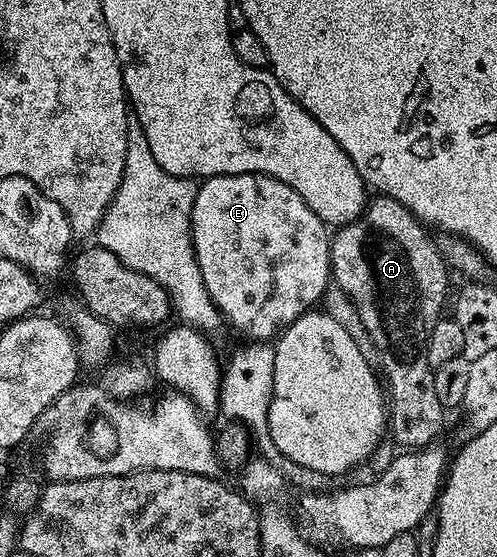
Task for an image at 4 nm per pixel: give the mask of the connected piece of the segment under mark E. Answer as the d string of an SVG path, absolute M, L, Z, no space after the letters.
M225 174L215 178L207 178L198 186L195 206L191 212L191 240L194 242L196 260L199 262L200 273L204 278L204 285L214 306L223 319L230 321L246 340L270 340L279 332L291 326L299 316L307 313L315 304L323 301L324 295L331 285L330 273L330 239L326 223L304 204L304 200L288 184L263 174Z

